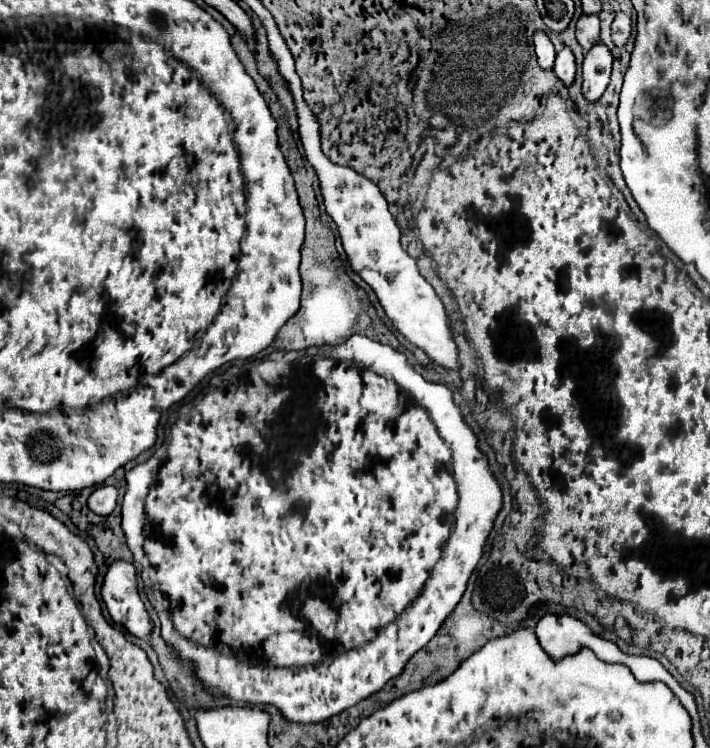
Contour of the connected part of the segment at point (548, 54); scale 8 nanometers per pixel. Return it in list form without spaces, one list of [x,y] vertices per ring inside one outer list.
[[[536,32],[534,34],[534,48],[536,48],[536,56],[538,56],[538,64],[542,70],[552,70],[554,68],[554,60],[556,60],[556,50],[552,46],[552,42],[548,40],[546,34]]]

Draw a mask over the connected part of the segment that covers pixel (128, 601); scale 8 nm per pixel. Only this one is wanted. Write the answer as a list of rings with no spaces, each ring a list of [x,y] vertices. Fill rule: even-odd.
[[[114,560],[108,566],[102,586],[102,600],[112,620],[122,624],[132,636],[150,636],[150,618],[136,588],[136,568],[124,560]]]

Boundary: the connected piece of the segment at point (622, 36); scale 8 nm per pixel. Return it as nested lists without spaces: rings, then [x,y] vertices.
[[[620,12],[620,14],[614,18],[614,22],[612,22],[612,42],[614,42],[618,48],[622,48],[622,46],[628,42],[628,38],[630,38],[630,30],[632,30],[630,18],[628,18],[624,12]]]

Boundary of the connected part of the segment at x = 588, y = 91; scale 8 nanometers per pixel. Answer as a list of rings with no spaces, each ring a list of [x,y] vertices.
[[[600,42],[586,54],[582,64],[582,78],[584,78],[582,94],[588,102],[600,100],[610,82],[610,70],[612,70],[612,54]]]

